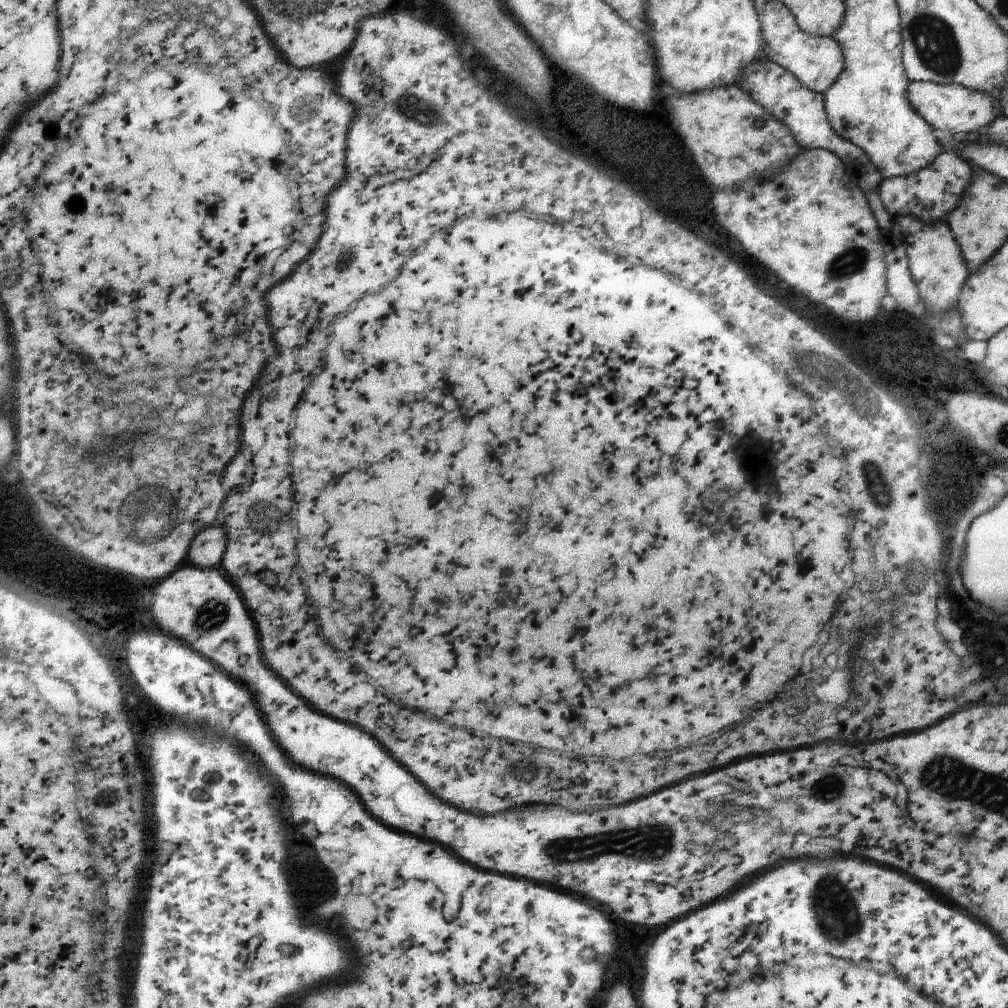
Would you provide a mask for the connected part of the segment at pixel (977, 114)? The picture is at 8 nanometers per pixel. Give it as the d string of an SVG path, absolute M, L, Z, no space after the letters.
M910 80L907 99L913 109L934 130L948 130L954 136L977 131L1002 115L998 101L993 101L986 93L973 91L957 84L941 85L930 81Z

